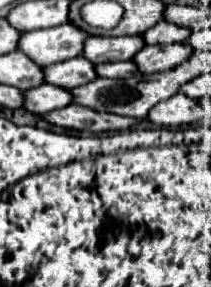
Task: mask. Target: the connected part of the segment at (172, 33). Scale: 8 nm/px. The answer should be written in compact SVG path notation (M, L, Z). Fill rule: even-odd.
M162 20L142 36L148 40L148 44L170 44L170 42L186 42L190 34L192 34L190 28L182 28L168 20Z

